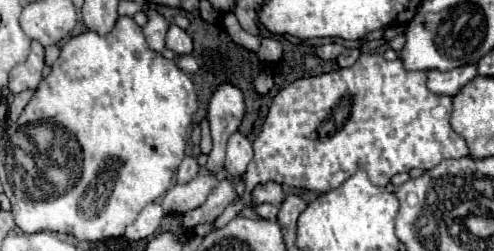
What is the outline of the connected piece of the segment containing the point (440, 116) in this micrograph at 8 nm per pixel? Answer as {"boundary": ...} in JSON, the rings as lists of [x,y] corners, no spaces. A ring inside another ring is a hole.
{"boundary":[[[364,53],[350,67],[316,77],[302,77],[280,89],[270,105],[262,131],[254,141],[254,159],[242,175],[246,185],[244,195],[234,199],[214,221],[214,225],[218,229],[224,227],[244,207],[250,207],[254,187],[266,181],[302,187],[314,193],[328,193],[340,187],[340,183],[352,177],[358,169],[364,169],[372,183],[384,187],[402,171],[408,173],[414,167],[432,169],[444,159],[466,157],[468,149],[464,139],[458,137],[450,127],[452,97],[428,91],[426,81],[426,71],[408,71],[400,57],[396,61],[386,61],[380,53]]]}

